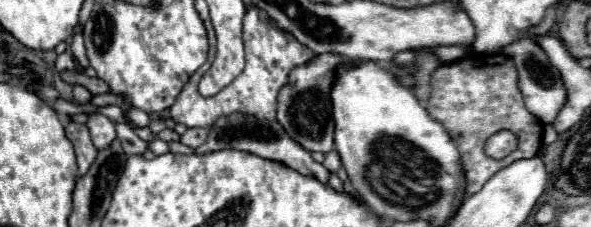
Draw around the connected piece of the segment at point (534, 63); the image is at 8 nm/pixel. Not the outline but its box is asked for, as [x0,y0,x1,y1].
[505,38,567,124]

